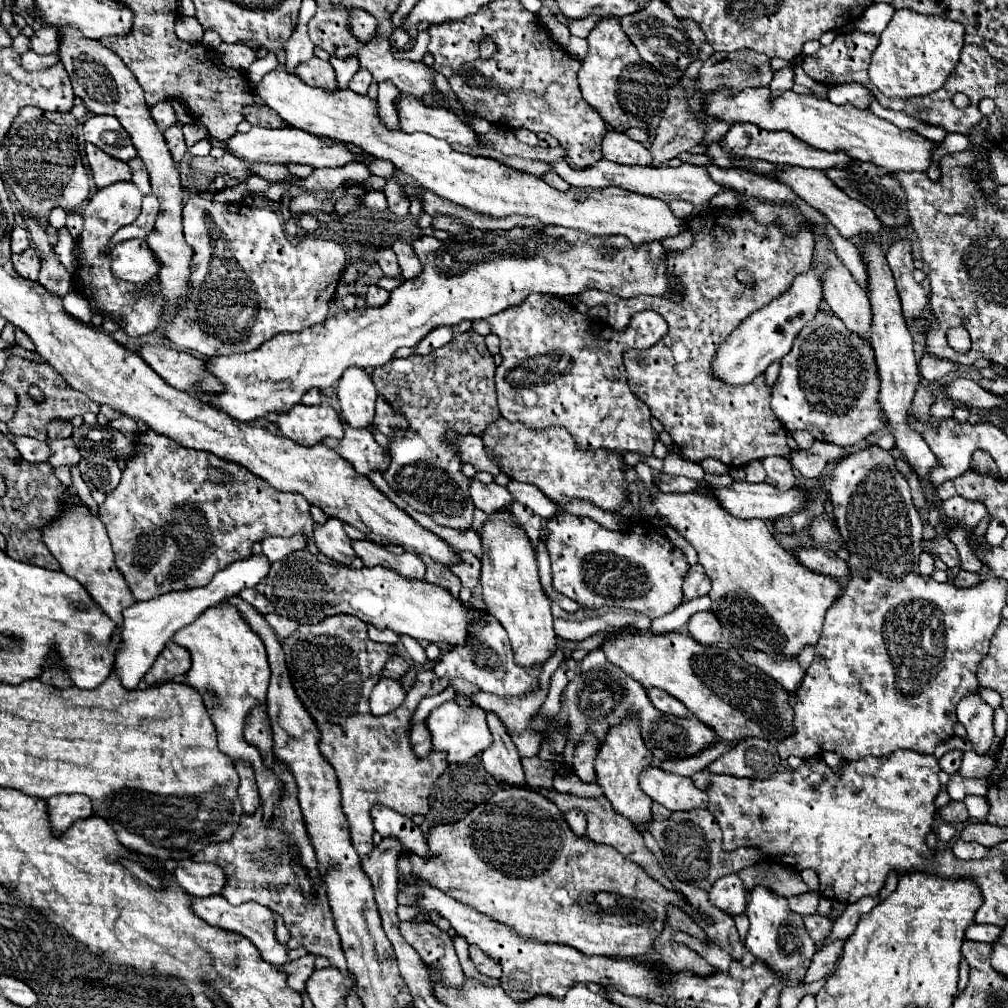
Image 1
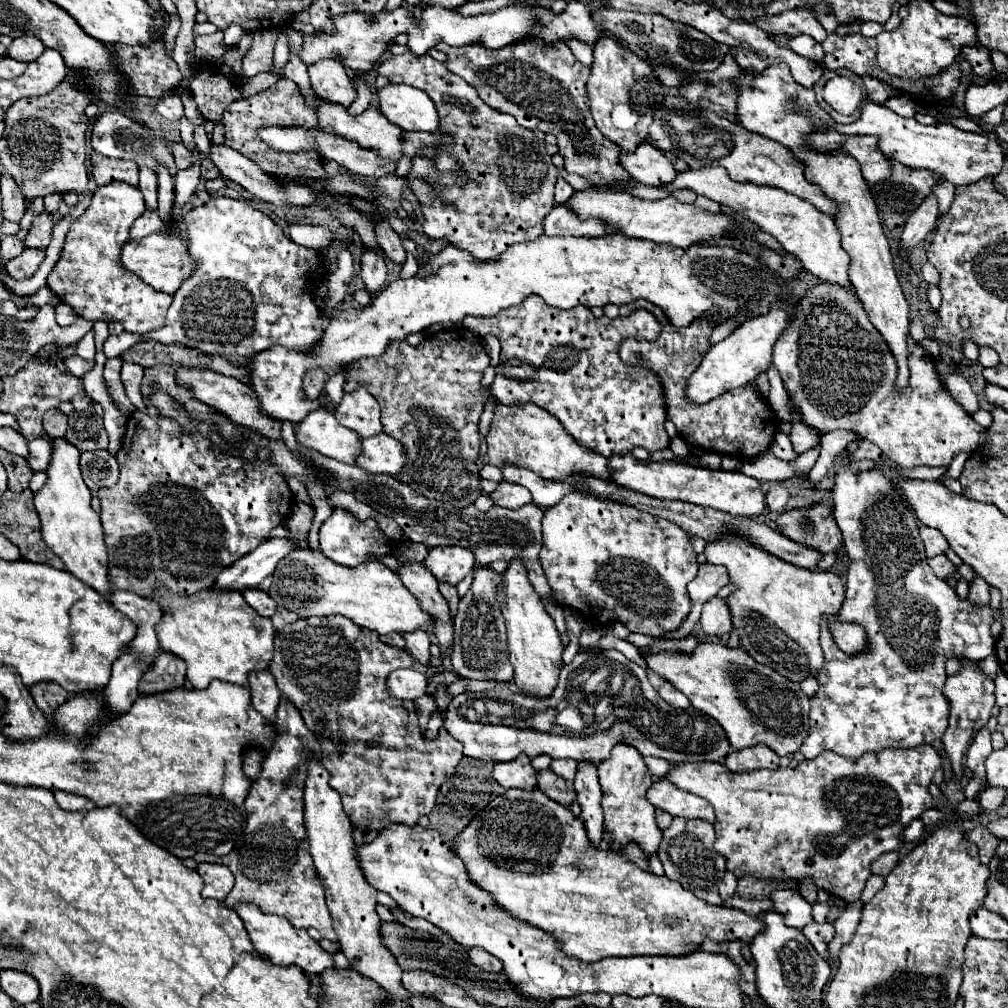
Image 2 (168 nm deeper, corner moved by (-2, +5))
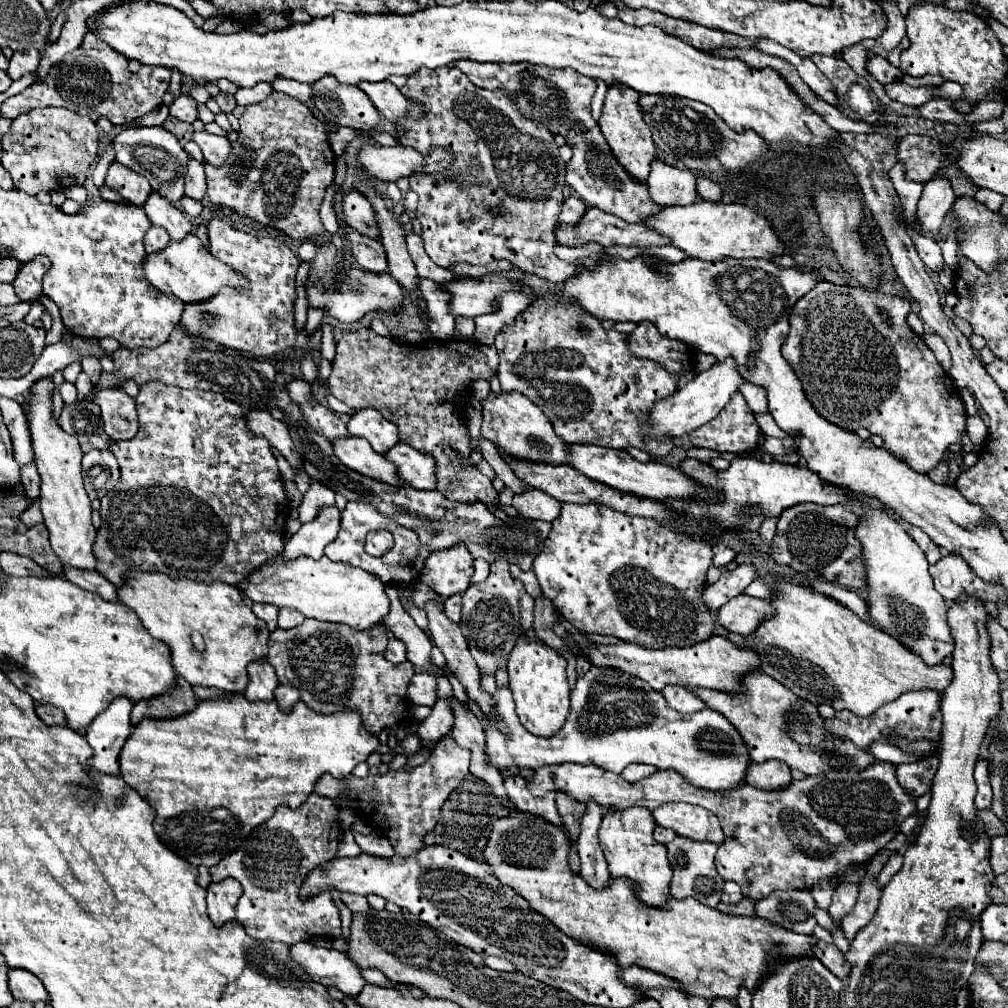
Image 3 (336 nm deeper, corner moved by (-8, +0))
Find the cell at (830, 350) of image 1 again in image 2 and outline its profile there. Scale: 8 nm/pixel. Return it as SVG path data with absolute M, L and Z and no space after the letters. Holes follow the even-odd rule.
M818 284L808 288L796 302L796 314L788 328L780 334L774 344L774 366L778 368L784 386L800 410L808 426L818 432L830 430L852 430L862 438L874 442L892 462L902 468L914 466L944 466L948 468L958 452L974 452L984 444L986 428L976 424L970 414L950 396L948 388L938 376L934 358L912 338L908 338L908 386L900 392L894 382L898 376L898 366L892 352L886 346L882 334L872 326L866 310L858 296L838 284Z

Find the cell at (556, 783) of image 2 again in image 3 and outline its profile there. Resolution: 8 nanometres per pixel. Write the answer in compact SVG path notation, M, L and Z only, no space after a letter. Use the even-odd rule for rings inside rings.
M556 791L556 807L562 815L564 827L568 831L568 835L572 839L576 839L580 835L580 819L586 811L584 803L574 803L574 799L570 799L568 795L562 795L562 791Z

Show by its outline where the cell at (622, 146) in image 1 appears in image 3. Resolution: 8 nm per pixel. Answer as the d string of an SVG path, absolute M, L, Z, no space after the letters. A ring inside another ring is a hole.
M654 159L650 163L650 175L646 179L646 185L648 185L648 191L650 191L650 197L654 199L654 203L658 205L690 205L696 197L696 175L688 169L678 169L678 167L672 167L668 163L664 163L662 159Z

